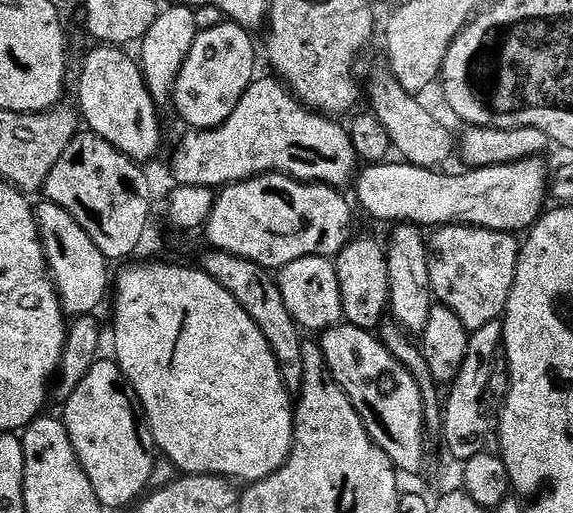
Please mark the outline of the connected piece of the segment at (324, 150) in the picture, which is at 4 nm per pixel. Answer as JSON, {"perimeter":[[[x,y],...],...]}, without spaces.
{"perimeter":[[[260,77],[248,88],[247,94],[231,114],[227,122],[214,129],[186,131],[173,156],[173,176],[179,186],[199,186],[214,190],[250,180],[253,176],[271,173],[289,176],[305,183],[326,184],[329,187],[345,188],[354,181],[359,170],[359,161],[354,152],[348,129],[336,119],[309,109],[292,91],[276,77]]]}

